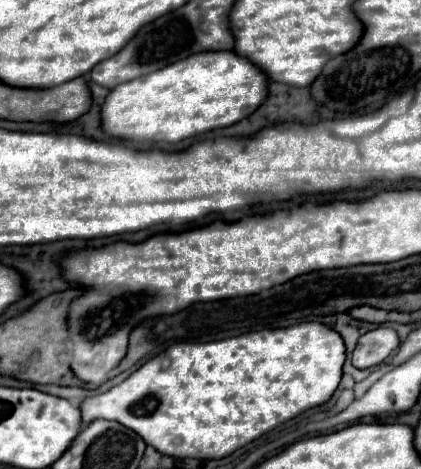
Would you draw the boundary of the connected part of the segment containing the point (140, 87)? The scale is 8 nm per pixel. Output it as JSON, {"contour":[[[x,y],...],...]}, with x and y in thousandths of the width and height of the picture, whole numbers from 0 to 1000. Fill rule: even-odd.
{"contour":[[[556,111],[456,115],[390,149],[276,183],[242,226],[242,277],[318,303],[428,303],[594,247],[632,213],[632,183],[627,158]]]}

